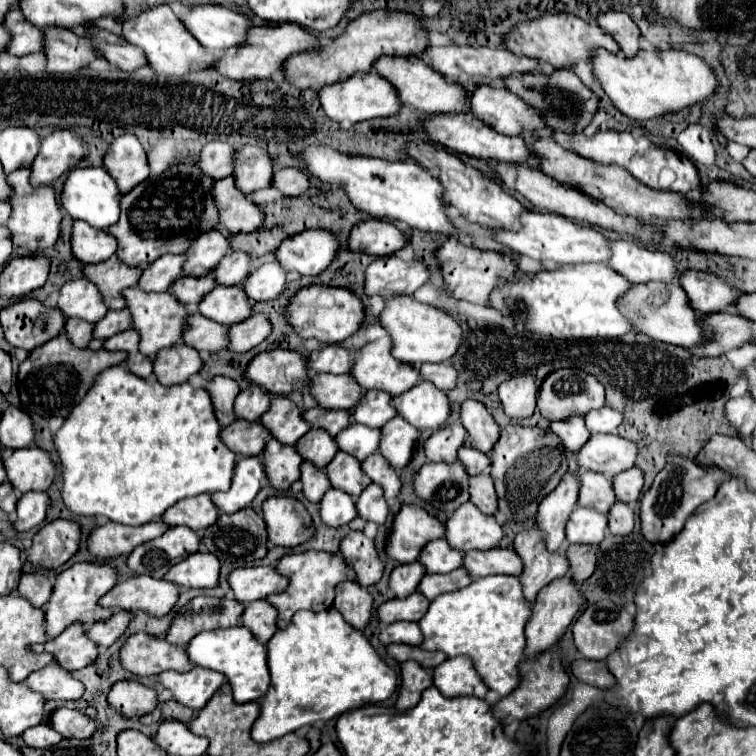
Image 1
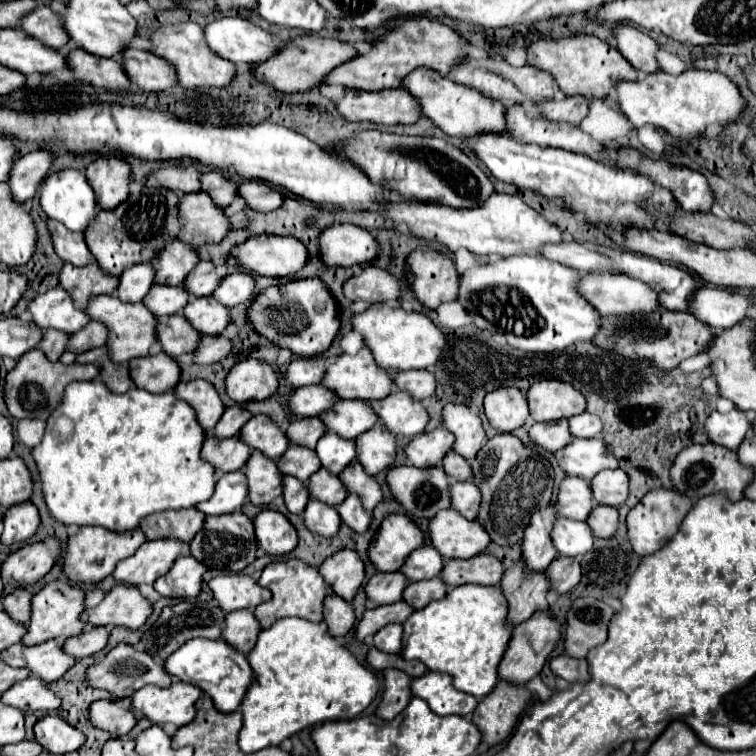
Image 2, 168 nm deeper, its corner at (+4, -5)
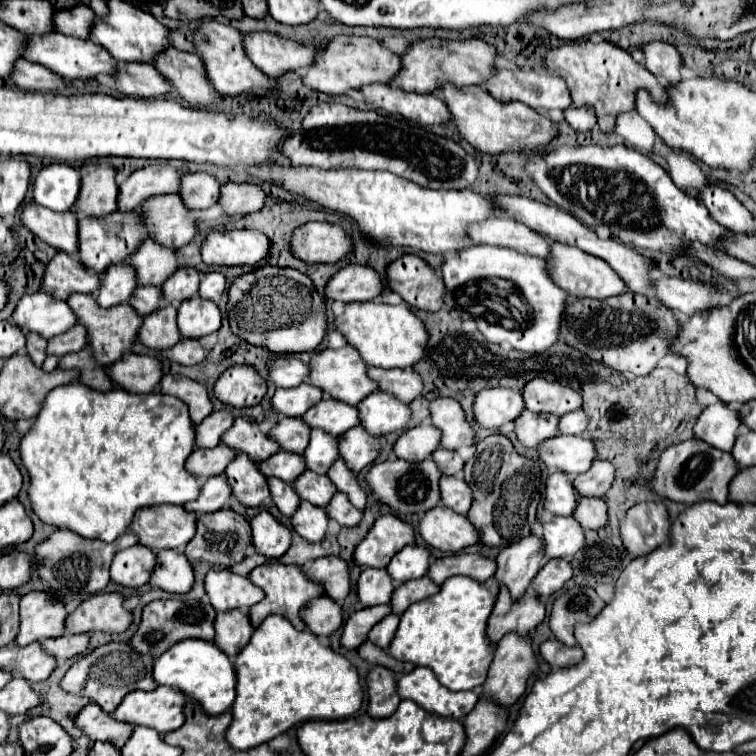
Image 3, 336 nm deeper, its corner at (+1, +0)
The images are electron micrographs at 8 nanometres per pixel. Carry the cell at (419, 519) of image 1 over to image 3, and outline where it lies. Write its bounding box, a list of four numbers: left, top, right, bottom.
[355,515,415,569]

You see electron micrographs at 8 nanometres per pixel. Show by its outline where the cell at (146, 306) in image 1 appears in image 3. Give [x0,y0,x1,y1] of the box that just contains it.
[67,293,143,367]

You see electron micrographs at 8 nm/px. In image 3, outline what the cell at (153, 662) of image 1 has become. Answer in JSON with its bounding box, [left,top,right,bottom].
[61,641,157,713]

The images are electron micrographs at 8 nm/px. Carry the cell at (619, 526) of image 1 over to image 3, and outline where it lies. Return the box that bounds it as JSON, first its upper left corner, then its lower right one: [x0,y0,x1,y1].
[573,497,607,529]

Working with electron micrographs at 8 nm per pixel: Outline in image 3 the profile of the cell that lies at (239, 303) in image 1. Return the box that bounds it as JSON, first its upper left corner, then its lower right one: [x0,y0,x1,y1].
[177,297,221,339]

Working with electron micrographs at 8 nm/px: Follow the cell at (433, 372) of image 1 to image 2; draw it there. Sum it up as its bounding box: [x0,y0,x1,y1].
[392,370,436,400]

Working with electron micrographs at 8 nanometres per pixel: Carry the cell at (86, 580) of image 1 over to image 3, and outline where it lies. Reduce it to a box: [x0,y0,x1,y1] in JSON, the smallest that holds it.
[15,591,67,645]

